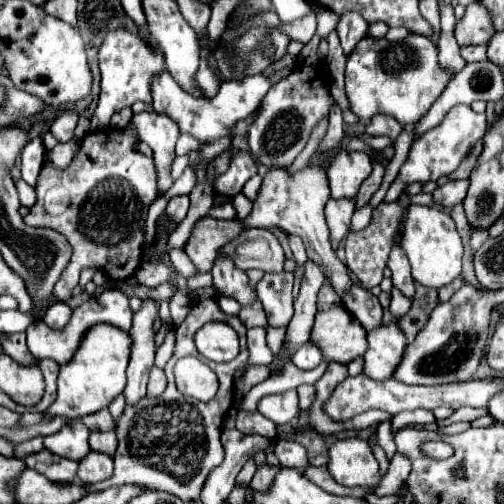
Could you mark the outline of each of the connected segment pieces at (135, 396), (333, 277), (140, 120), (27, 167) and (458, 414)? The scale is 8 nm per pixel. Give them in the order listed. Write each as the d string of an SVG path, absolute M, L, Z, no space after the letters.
M153 298L143 300L143 306L133 316L133 326L129 330L133 348L127 366L127 386L125 386L127 404L135 404L139 402L141 396L145 396L145 386L155 356L153 322L157 320L157 316L159 316L159 304Z
M305 166L303 170L297 170L297 172L291 172L287 168L269 168L263 176L263 184L257 192L257 198L253 200L251 214L239 222L245 228L277 226L277 228L285 230L287 234L299 236L305 242L307 256L321 266L321 270L329 278L335 292L339 296L343 296L351 286L351 278L347 274L345 264L339 262L339 258L335 256L335 252L331 250L331 244L329 244L329 228L325 222L325 214L323 214L327 200L329 200L329 184L327 184L325 170L321 170L317 166Z
M141 112L133 116L135 130L139 134L139 140L149 144L153 150L153 162L155 172L159 178L159 194L163 196L171 184L171 164L175 160L175 142L179 138L179 124L171 120L167 114L157 112Z
M33 138L27 148L21 152L21 178L35 186L35 180L39 176L39 170L43 166L43 142L41 138Z
M459 408L449 418L437 420L437 426L449 426L449 424L455 424L455 422L471 422L471 420L483 416L483 414L487 414L487 408Z

